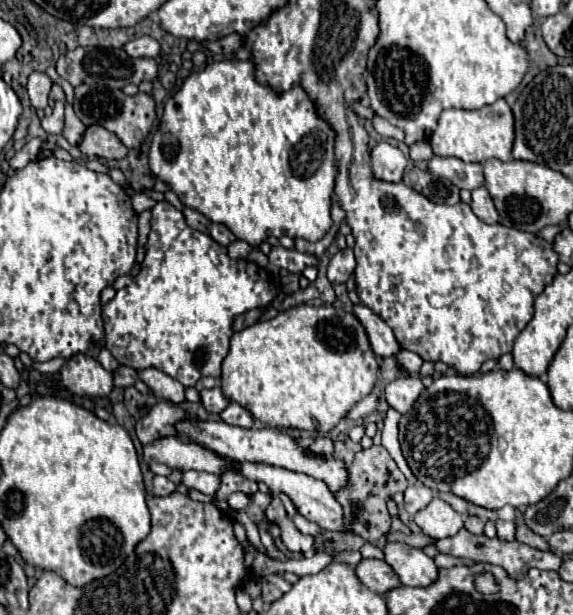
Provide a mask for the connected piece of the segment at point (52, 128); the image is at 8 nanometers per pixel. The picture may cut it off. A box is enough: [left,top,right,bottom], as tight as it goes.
[41,100,65,134]

